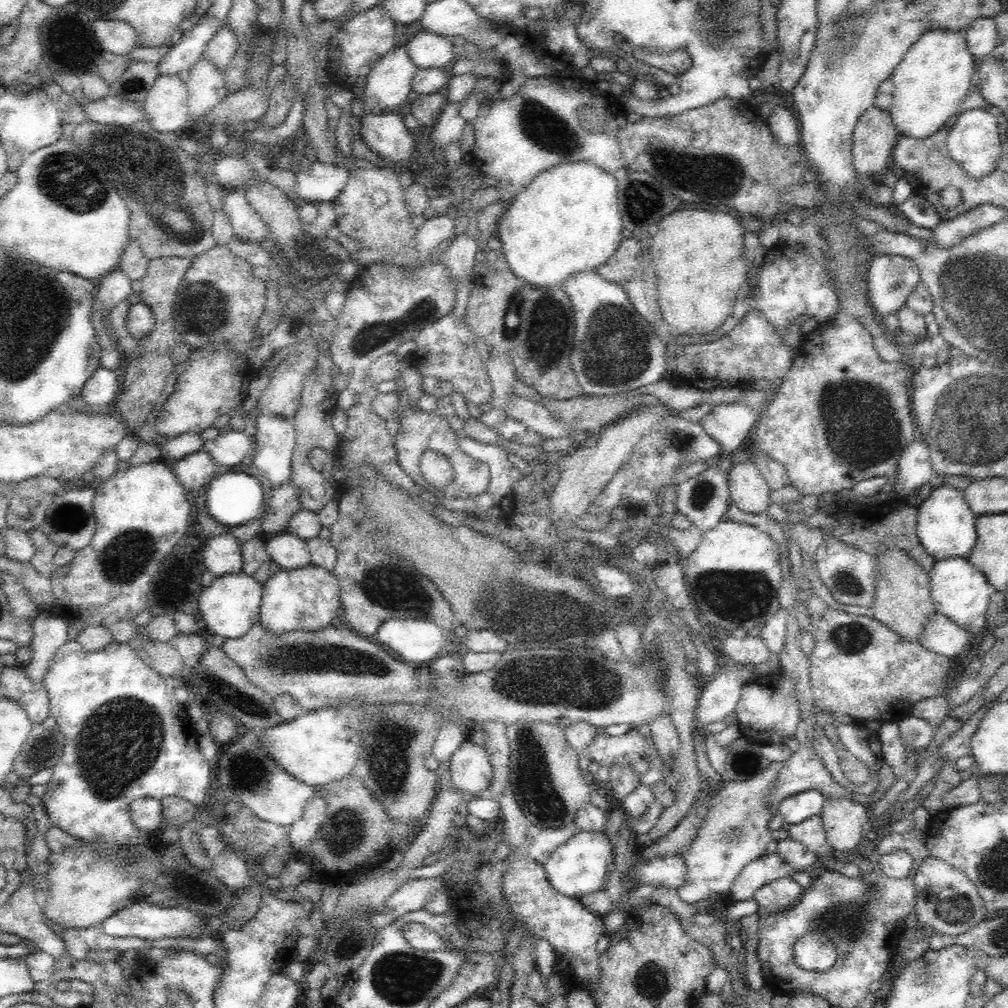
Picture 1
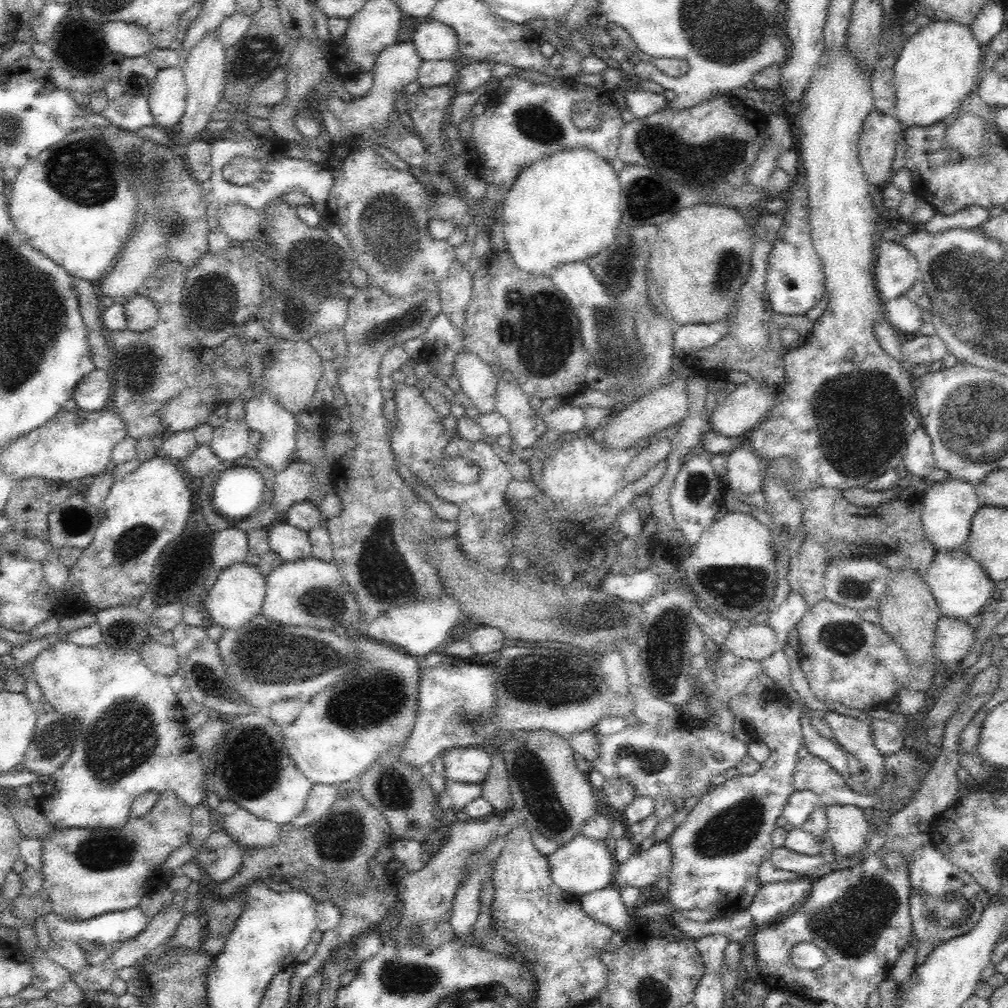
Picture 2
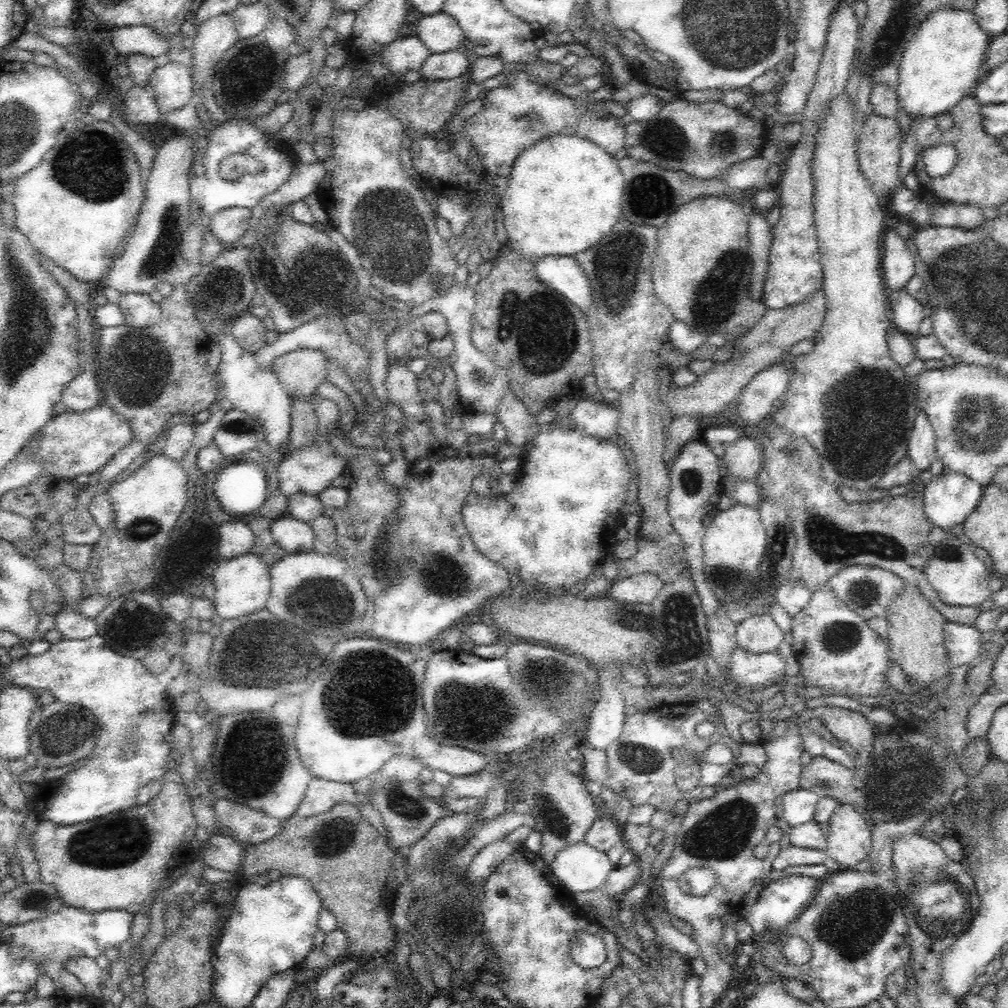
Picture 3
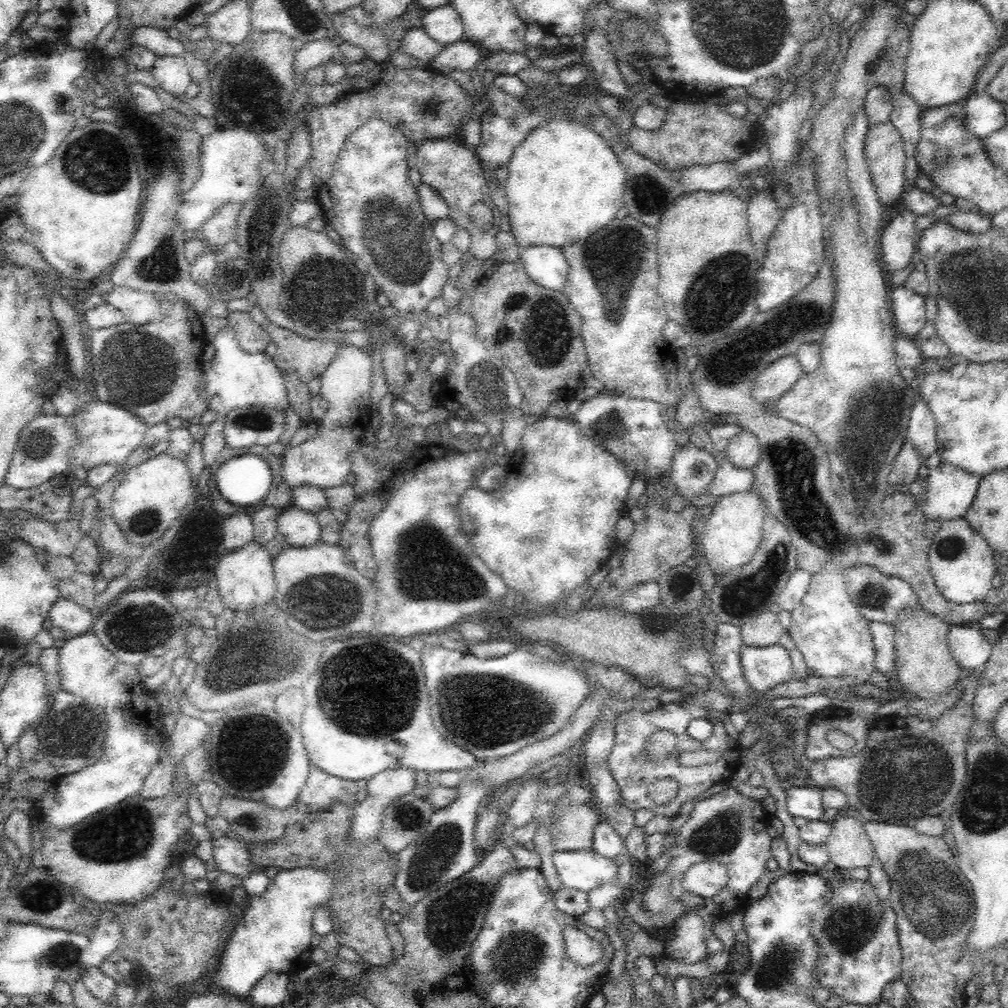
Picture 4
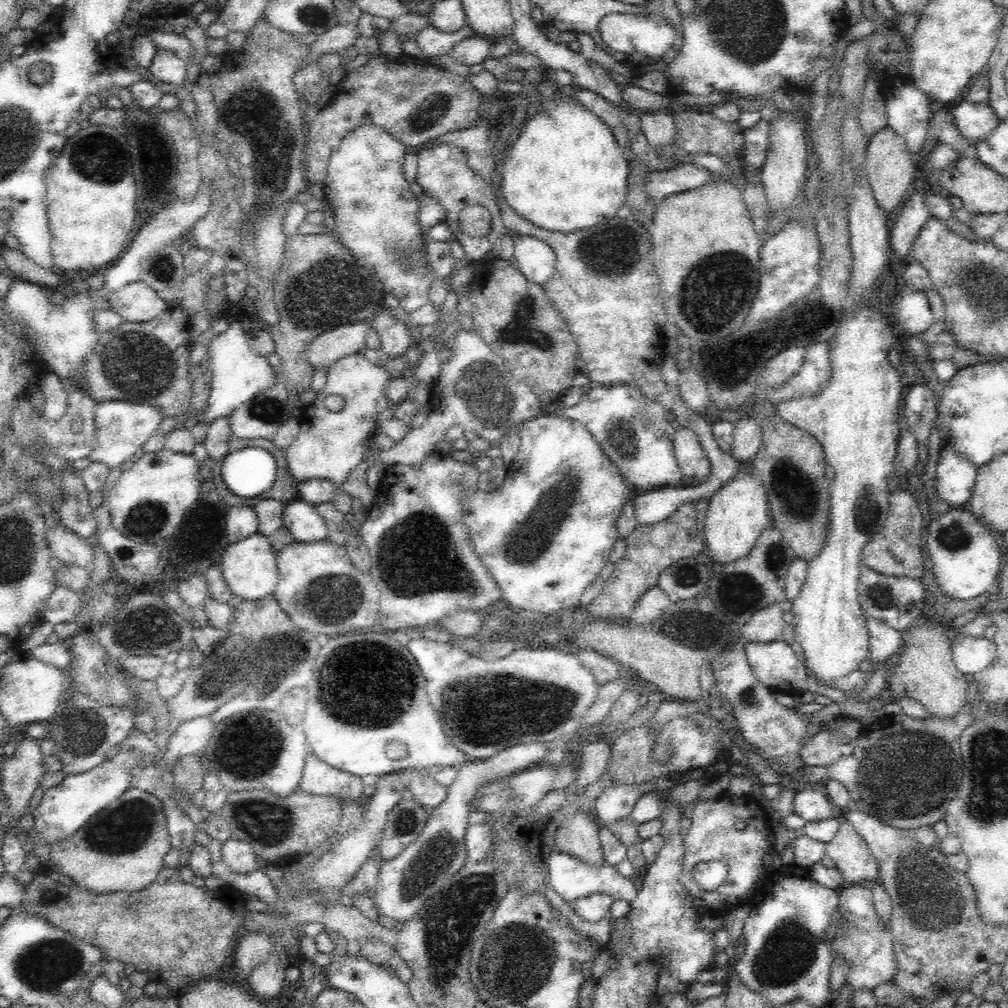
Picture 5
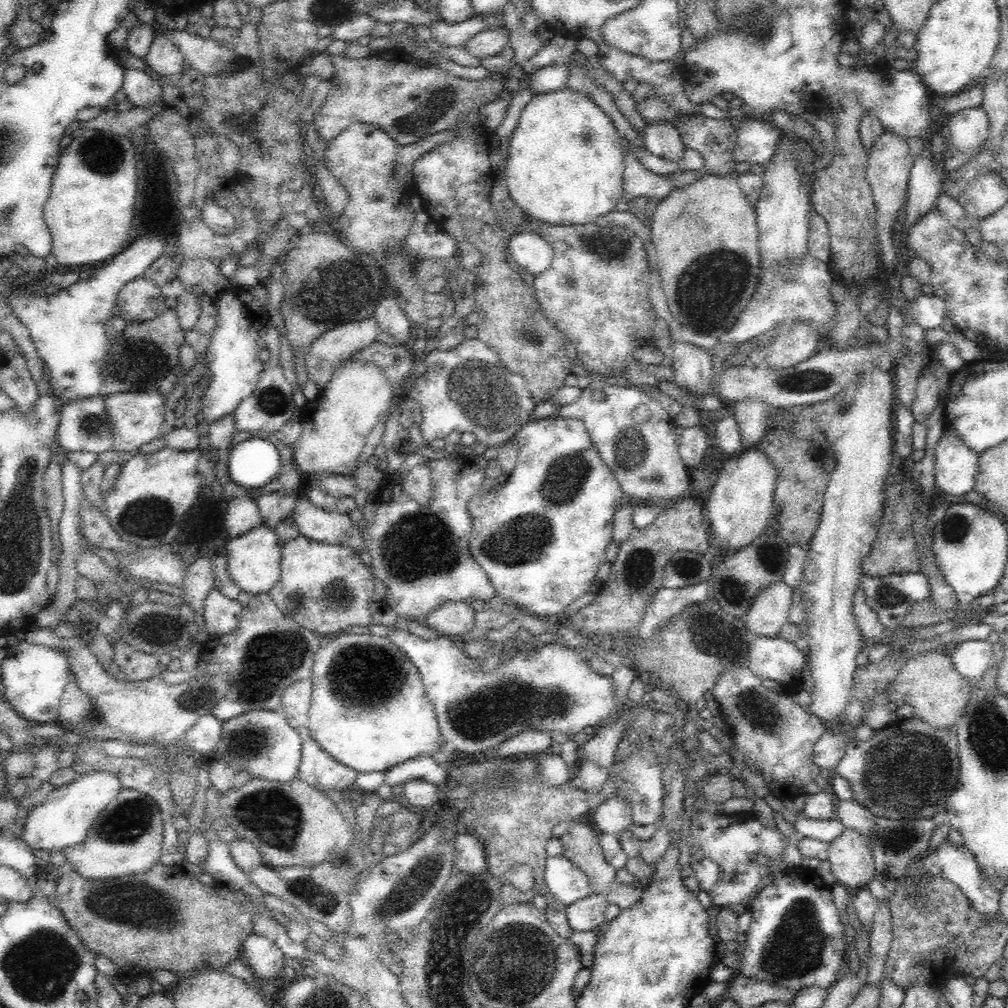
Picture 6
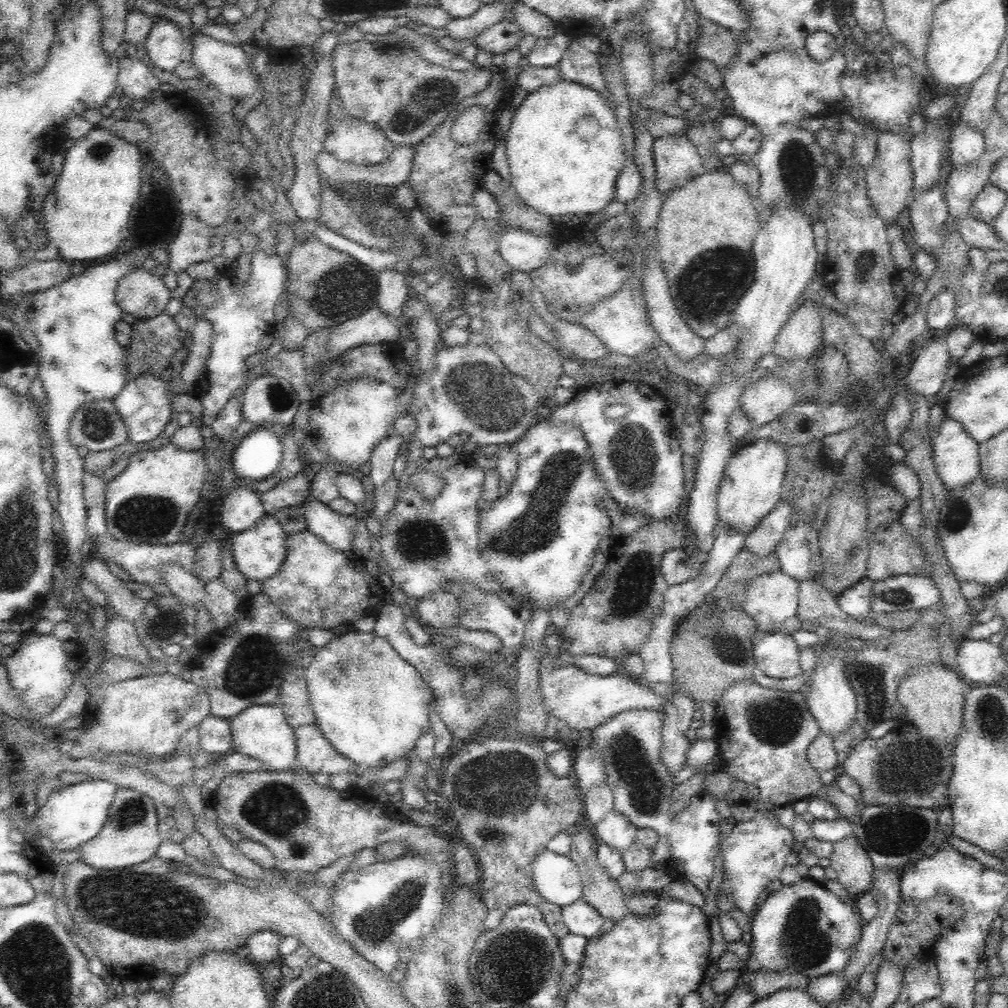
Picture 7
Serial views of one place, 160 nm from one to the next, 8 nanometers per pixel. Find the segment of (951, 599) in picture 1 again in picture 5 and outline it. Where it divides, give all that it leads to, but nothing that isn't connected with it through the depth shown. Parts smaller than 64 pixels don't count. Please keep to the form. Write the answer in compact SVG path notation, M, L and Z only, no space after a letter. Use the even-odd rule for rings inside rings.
M967 506L952 507L945 514L939 514L935 520L930 520L929 526L925 529L925 544L932 560L932 572L935 575L939 589L946 596L963 601L976 598L976 596L980 596L980 594L984 594L989 590L995 591L999 574L1002 571L1002 558L1000 556L1004 548L1000 537L978 521Z

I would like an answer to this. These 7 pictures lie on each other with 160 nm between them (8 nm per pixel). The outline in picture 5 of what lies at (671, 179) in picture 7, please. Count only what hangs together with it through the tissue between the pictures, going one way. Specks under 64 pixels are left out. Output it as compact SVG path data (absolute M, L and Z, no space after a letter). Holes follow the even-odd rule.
M669 110L644 111L640 117L640 129L652 146L670 146L675 132L674 115Z

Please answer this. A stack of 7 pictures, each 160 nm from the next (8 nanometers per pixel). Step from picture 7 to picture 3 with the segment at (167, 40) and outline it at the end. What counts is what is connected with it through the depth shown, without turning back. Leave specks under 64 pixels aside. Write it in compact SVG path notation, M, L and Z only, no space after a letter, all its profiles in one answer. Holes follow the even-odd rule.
M169 61L152 73L149 86L161 114L178 110L192 98L192 71L183 64Z

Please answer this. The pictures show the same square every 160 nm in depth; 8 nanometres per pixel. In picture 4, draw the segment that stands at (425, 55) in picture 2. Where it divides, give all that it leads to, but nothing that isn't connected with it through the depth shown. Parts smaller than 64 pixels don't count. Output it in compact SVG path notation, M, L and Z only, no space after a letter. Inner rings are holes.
M450 3L428 10L421 27L443 45L464 39L461 18Z

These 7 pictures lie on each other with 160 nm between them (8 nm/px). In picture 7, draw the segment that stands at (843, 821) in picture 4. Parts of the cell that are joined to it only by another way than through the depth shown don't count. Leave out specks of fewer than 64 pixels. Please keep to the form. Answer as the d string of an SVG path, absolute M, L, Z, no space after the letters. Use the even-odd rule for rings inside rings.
M853 832L850 836L833 843L829 859L833 879L851 896L859 896L870 889L874 867L871 858Z

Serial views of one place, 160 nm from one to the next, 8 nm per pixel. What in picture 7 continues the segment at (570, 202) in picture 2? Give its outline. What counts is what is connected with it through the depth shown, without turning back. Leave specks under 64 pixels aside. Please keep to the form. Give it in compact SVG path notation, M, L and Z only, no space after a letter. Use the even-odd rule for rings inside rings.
M564 79L548 86L541 86L538 90L529 92L522 103L518 107L515 107L515 114L511 119L510 128L504 139L506 141L507 161L509 162L509 182L518 198L530 209L536 210L545 216L552 216L552 218L574 215L589 216L590 214L596 214L596 212L602 212L610 202L615 200L618 178L625 168L625 159L627 156L622 146L622 133L620 132L615 112L606 103L604 93Z

